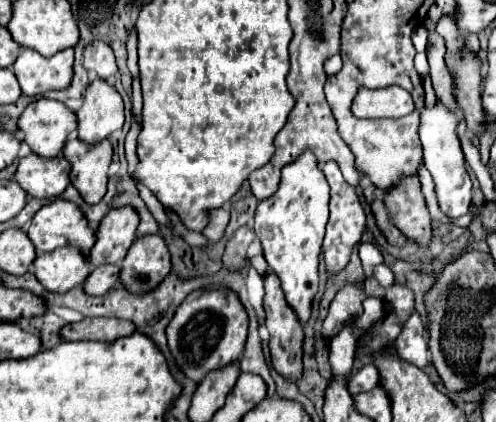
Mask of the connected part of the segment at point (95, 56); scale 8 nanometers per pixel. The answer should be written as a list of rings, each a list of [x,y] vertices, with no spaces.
[[[92,42],[92,44],[86,46],[86,50],[84,50],[84,68],[94,70],[104,80],[118,74],[114,52],[104,42]]]

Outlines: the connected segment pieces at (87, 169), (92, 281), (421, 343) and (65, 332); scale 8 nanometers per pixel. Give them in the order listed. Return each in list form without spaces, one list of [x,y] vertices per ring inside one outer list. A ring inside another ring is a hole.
[[[70,138],[64,146],[64,158],[70,162],[70,182],[80,192],[84,202],[96,204],[106,192],[106,172],[112,160],[112,144],[102,140],[100,144],[84,144],[78,138]]]
[[[106,264],[106,266],[98,266],[90,276],[88,280],[84,282],[84,292],[88,296],[104,296],[110,288],[114,288],[114,284],[118,282],[118,274],[120,274],[120,268],[114,266],[114,264]]]
[[[414,312],[408,322],[402,328],[402,334],[394,340],[394,346],[402,358],[408,358],[408,362],[416,364],[418,368],[428,368],[430,358],[428,358],[428,346],[424,340],[424,324]]]
[[[84,318],[80,322],[72,322],[60,328],[60,338],[64,342],[72,340],[98,340],[110,342],[124,338],[134,332],[134,326],[128,320],[118,318]]]

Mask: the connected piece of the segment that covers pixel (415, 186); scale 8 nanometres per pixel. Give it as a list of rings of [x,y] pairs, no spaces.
[[[414,178],[402,180],[384,196],[384,204],[390,210],[394,226],[420,246],[428,246],[432,236],[430,214],[420,190],[420,182]]]

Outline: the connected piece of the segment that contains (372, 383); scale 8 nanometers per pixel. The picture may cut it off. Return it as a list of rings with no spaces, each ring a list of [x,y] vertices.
[[[366,364],[362,366],[356,374],[352,374],[348,378],[348,392],[352,394],[360,394],[360,392],[366,392],[370,388],[376,388],[380,382],[380,374],[376,368],[372,368],[372,364]]]

